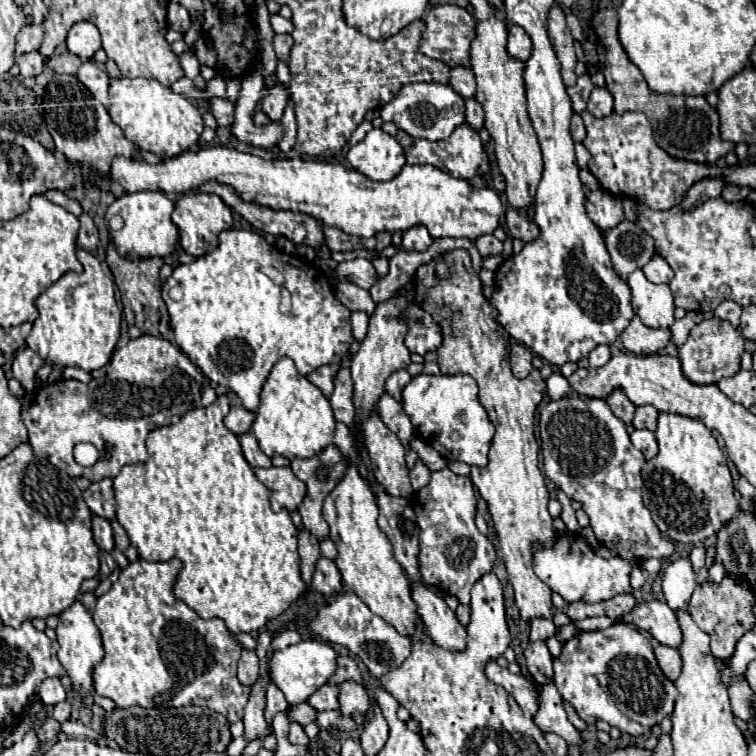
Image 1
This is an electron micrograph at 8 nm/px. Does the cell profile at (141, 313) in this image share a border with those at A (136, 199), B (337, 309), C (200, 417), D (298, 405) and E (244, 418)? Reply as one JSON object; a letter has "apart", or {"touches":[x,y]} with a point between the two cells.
{"A":{"touches":[133,259]},"B":{"touches":[165,306]},"C":"apart","D":"apart","E":"apart"}

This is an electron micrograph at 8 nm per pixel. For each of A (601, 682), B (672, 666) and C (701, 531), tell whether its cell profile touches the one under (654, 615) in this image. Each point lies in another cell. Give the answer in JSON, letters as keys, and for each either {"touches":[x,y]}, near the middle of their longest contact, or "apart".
{"A":{"touches":[631,624]},"B":{"touches":[669,646]},"C":"apart"}

